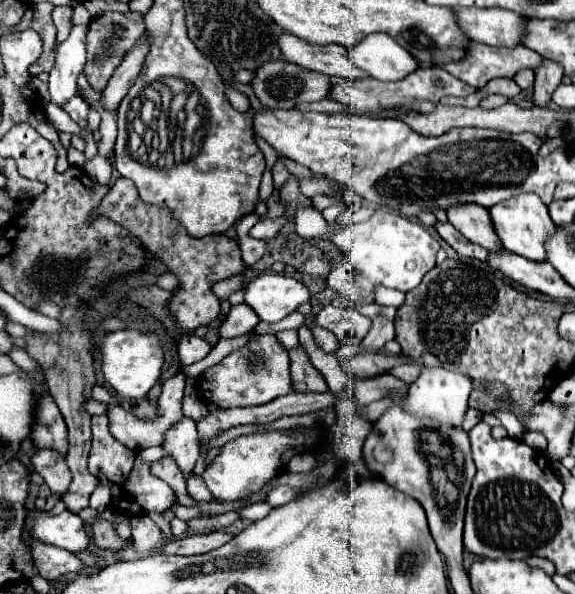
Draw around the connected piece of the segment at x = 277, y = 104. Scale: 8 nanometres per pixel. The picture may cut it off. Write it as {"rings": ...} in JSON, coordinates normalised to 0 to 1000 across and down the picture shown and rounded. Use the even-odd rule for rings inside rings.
{"rings":[[[468,103],[461,106],[443,133],[437,136],[437,146],[443,153],[443,160],[450,163],[454,177],[468,180],[468,184],[506,184],[517,173],[534,173],[534,170],[555,170],[572,163],[572,150],[576,150],[576,133],[562,123],[548,123],[537,120],[530,113],[520,113],[513,106],[499,106],[499,103]]]}

